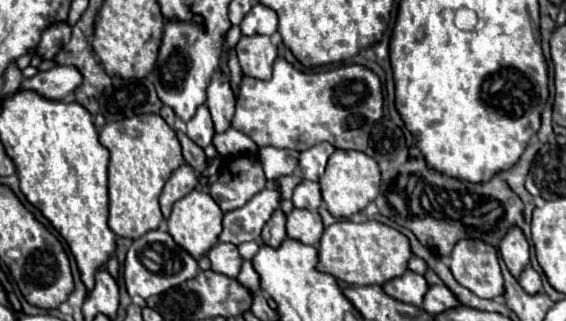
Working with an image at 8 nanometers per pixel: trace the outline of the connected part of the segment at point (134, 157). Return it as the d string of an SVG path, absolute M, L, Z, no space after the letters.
M135 115L131 119L121 119L113 123L105 123L99 129L99 143L111 153L109 161L109 229L119 237L139 239L163 221L159 209L159 195L165 181L171 177L173 169L185 163L181 155L181 145L175 131L159 117L159 115Z

